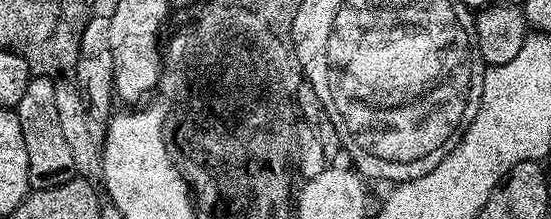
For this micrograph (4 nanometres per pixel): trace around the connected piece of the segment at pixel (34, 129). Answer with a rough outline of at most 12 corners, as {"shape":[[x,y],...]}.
{"shape":[[30,76],[16,110],[30,186],[74,176],[54,78]]}

